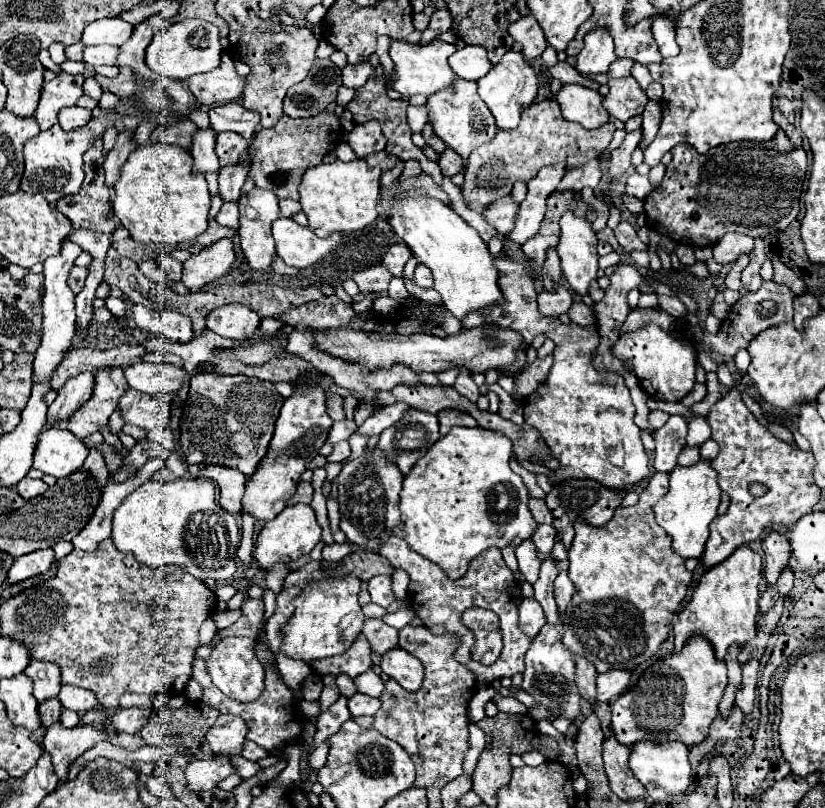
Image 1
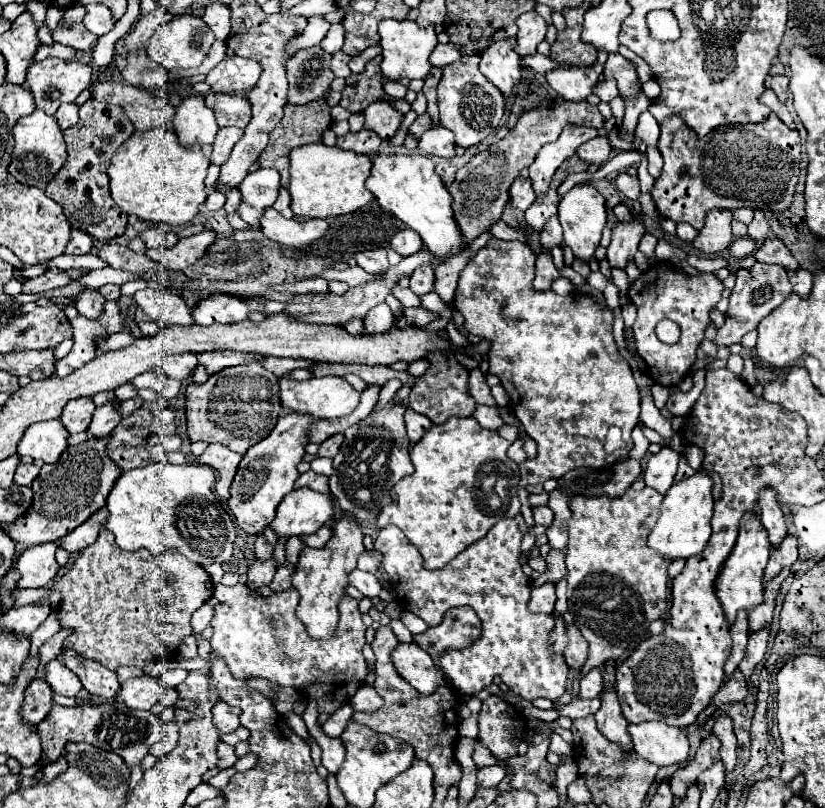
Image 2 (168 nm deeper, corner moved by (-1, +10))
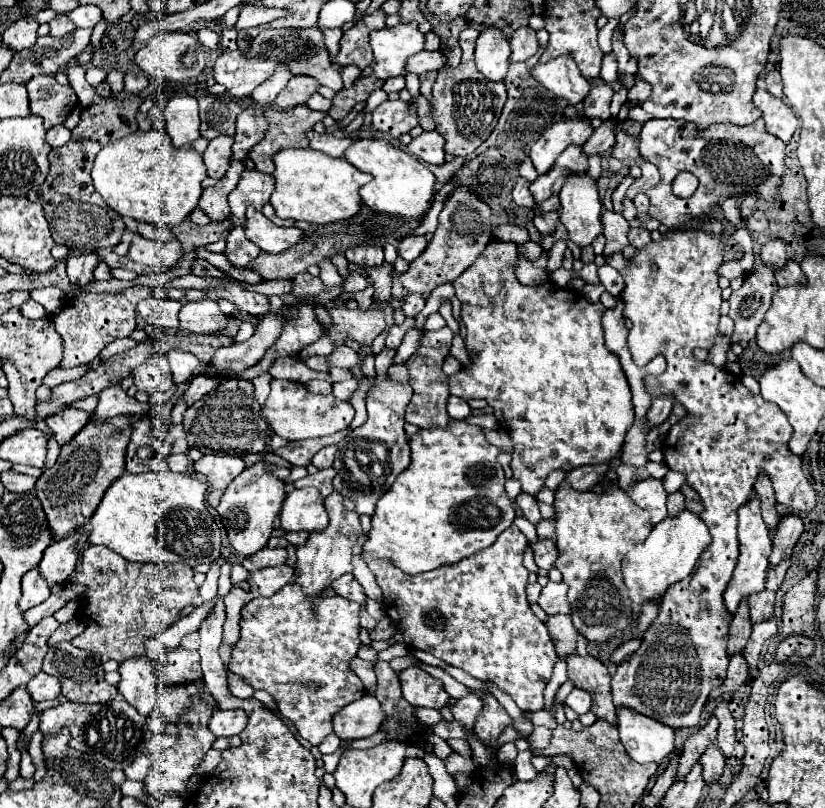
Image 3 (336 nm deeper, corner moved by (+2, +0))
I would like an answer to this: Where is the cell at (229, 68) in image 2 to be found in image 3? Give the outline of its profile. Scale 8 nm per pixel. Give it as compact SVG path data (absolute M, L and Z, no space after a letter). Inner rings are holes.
M264 29L260 31L260 35L256 37L256 41L252 41L252 49L248 51L248 57L244 57L240 51L228 53L228 55L220 55L214 63L214 79L216 83L224 85L226 91L232 97L248 97L260 83L264 83L276 69L276 65L286 59L290 65L290 71L294 75L310 75L316 77L322 85L340 91L342 89L342 73L338 69L334 69L328 51L324 45L308 45L308 39L324 39L324 35L316 29L292 29L292 31L284 31L284 29Z

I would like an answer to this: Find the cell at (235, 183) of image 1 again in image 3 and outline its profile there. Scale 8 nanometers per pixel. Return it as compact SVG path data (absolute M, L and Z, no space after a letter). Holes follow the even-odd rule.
M234 225L226 237L224 253L234 267L248 267L250 261L260 253L260 249L256 249L256 245L252 245L252 241L248 241L242 225Z

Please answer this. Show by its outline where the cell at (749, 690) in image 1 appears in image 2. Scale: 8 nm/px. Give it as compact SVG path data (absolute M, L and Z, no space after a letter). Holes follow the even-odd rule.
M761 627L759 631L755 631L755 633L749 635L747 653L745 653L743 661L739 663L739 671L745 675L745 679L751 677L755 665L763 659L765 647L767 647L767 637L769 637L769 627Z

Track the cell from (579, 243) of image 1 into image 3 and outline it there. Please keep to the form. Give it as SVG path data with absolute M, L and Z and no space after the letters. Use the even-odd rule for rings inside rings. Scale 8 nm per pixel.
M588 175L570 177L560 191L560 221L568 229L568 239L580 249L592 245L602 233L602 203L596 181Z

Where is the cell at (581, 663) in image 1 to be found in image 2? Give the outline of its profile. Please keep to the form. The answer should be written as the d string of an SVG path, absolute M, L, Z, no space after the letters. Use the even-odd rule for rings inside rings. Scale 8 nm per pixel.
M565 621L565 627L567 627L567 637L569 637L569 643L567 643L567 651L565 651L565 661L571 669L579 671L587 659L587 653L589 653L589 645L587 641L583 639L581 631L575 627L575 623L571 621Z

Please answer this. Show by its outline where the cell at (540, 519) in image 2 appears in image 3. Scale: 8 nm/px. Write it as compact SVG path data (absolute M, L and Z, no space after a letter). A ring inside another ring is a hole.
M522 493L518 497L518 507L522 507L524 511L524 517L532 523L532 525L538 525L542 521L542 515L540 515L540 509L538 509L538 503L536 503L536 497L528 497L526 493Z

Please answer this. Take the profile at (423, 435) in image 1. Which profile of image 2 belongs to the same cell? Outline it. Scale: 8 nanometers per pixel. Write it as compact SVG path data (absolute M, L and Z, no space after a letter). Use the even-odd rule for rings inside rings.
M407 409L405 411L405 427L407 427L407 435L411 439L411 445L415 445L425 435L427 427L431 427L431 425L433 423L427 417L415 413L413 409Z

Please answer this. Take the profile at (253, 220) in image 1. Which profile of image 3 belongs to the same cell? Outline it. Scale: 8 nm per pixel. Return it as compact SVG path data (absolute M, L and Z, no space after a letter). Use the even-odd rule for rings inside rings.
M244 171L238 187L228 195L232 215L240 221L246 219L246 209L254 207L262 211L262 207L268 203L274 189L274 177L260 173L260 171Z

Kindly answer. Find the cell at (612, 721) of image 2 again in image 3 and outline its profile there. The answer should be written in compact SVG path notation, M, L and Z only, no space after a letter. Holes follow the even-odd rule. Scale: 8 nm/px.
M568 657L568 679L574 681L576 687L586 689L592 695L592 713L598 719L608 721L616 727L616 707L612 705L610 695L610 675L608 669L594 657Z

